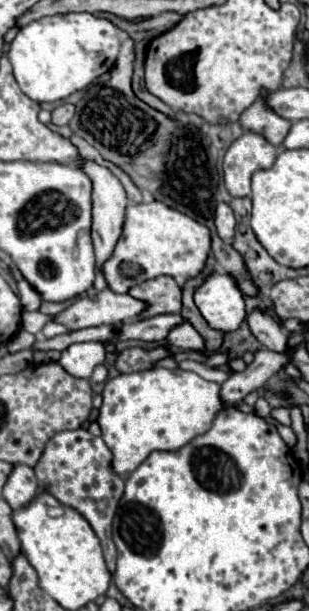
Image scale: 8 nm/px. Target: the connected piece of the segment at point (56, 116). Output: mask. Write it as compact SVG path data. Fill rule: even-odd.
M69 103L59 105L57 109L53 109L53 111L51 111L51 123L53 123L53 125L57 125L57 127L67 125L67 123L71 121L73 113L75 113L75 107L73 107L73 105L69 105Z

